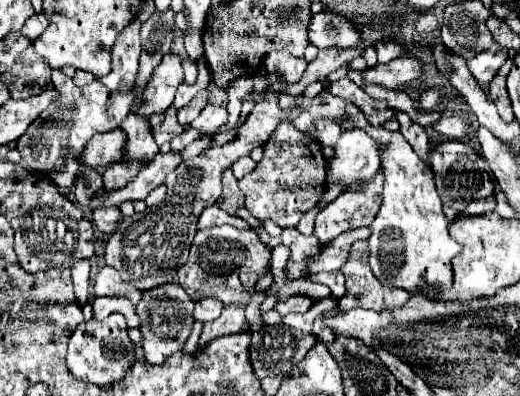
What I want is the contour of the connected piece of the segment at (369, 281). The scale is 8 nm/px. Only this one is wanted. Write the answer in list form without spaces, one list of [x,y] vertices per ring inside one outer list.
[[[359,241],[353,245],[349,261],[343,265],[343,275],[347,279],[347,291],[339,301],[343,311],[353,307],[381,311],[381,307],[401,307],[409,301],[411,293],[385,287],[377,277],[373,277],[369,267],[369,243]]]

